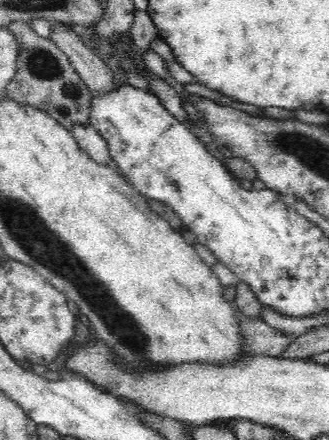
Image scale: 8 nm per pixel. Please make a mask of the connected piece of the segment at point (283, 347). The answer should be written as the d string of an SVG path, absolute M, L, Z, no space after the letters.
M239 311L236 319L242 327L242 343L249 355L283 356L294 340L294 337L268 326L261 318L250 318Z

